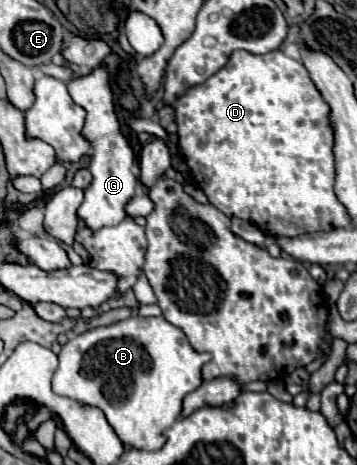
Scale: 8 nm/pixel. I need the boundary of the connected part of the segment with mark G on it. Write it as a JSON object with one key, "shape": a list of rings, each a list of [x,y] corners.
{"shape":[[[98,67],[92,73],[76,81],[70,81],[68,89],[74,101],[82,105],[88,113],[82,133],[86,133],[86,139],[90,139],[92,143],[92,157],[90,157],[92,183],[84,189],[84,201],[78,207],[78,219],[84,221],[84,225],[90,227],[92,231],[98,231],[104,225],[118,225],[122,219],[128,217],[126,205],[136,195],[138,185],[138,177],[132,173],[136,156],[132,153],[126,137],[120,133],[118,115],[112,103],[114,95],[108,83],[108,71],[104,67]]]}

